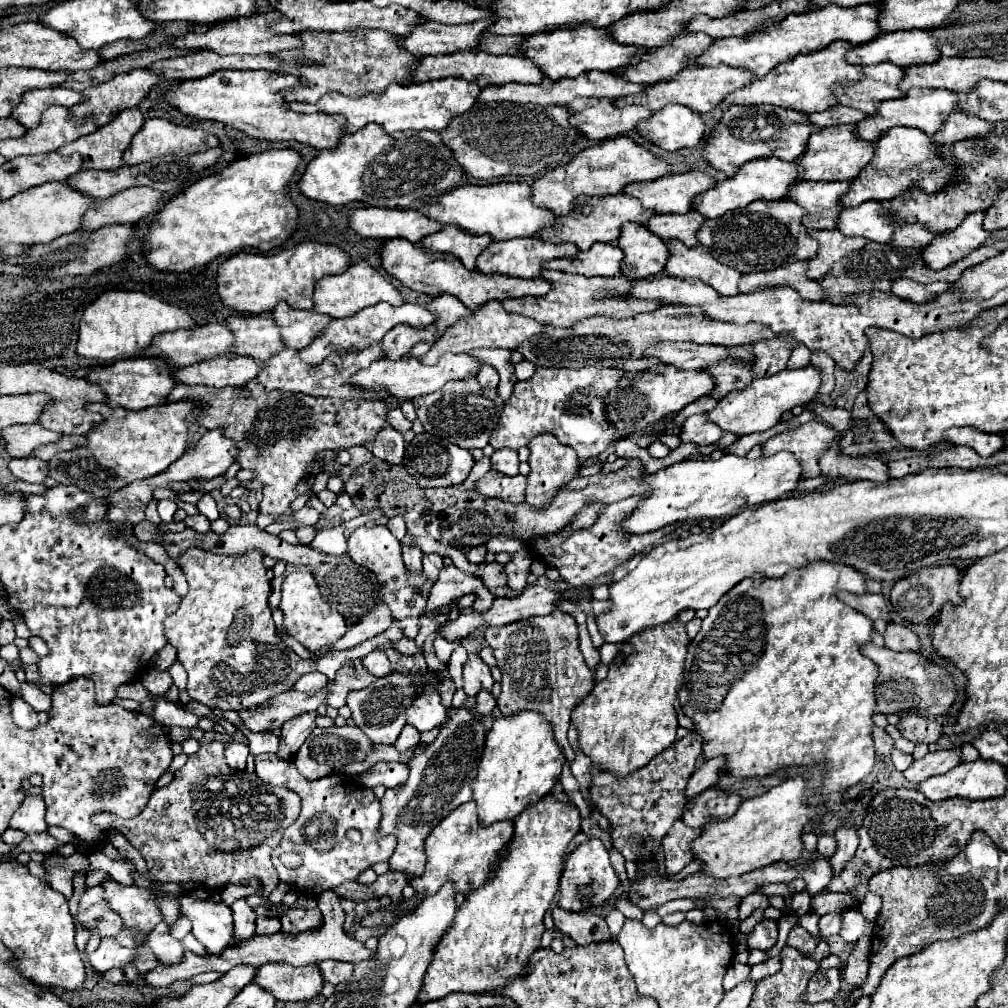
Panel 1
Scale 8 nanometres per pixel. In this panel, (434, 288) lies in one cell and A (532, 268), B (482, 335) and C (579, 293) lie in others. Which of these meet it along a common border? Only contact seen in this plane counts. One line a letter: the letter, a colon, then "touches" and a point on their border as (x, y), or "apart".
A: touches (505, 274)
B: touches (485, 302)
C: touches (532, 295)

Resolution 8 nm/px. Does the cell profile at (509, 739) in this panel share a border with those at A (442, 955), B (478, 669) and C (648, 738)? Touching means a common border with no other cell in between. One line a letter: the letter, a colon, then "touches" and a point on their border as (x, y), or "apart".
A: touches (530, 806)
B: apart
C: apart

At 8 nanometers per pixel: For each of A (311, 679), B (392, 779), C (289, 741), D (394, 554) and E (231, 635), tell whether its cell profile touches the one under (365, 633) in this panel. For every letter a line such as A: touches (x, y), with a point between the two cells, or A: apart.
A: apart
B: apart
C: apart
D: touches (388, 610)
E: touches (362, 641)

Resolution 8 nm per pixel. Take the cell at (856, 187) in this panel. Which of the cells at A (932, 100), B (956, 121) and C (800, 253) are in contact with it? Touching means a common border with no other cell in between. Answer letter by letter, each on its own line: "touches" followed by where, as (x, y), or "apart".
A: touches (904, 126)
B: touches (933, 141)
C: apart

